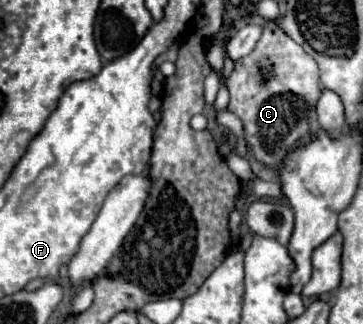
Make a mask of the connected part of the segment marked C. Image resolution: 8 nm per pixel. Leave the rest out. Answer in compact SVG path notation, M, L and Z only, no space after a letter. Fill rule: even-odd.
M264 21L264 31L256 49L234 63L228 87L230 85L228 109L242 119L254 157L268 167L278 167L292 147L310 141L320 129L316 121L316 101L322 91L318 65L276 25L276 21ZM264 65L272 67L272 75L266 83L260 81L258 71Z

